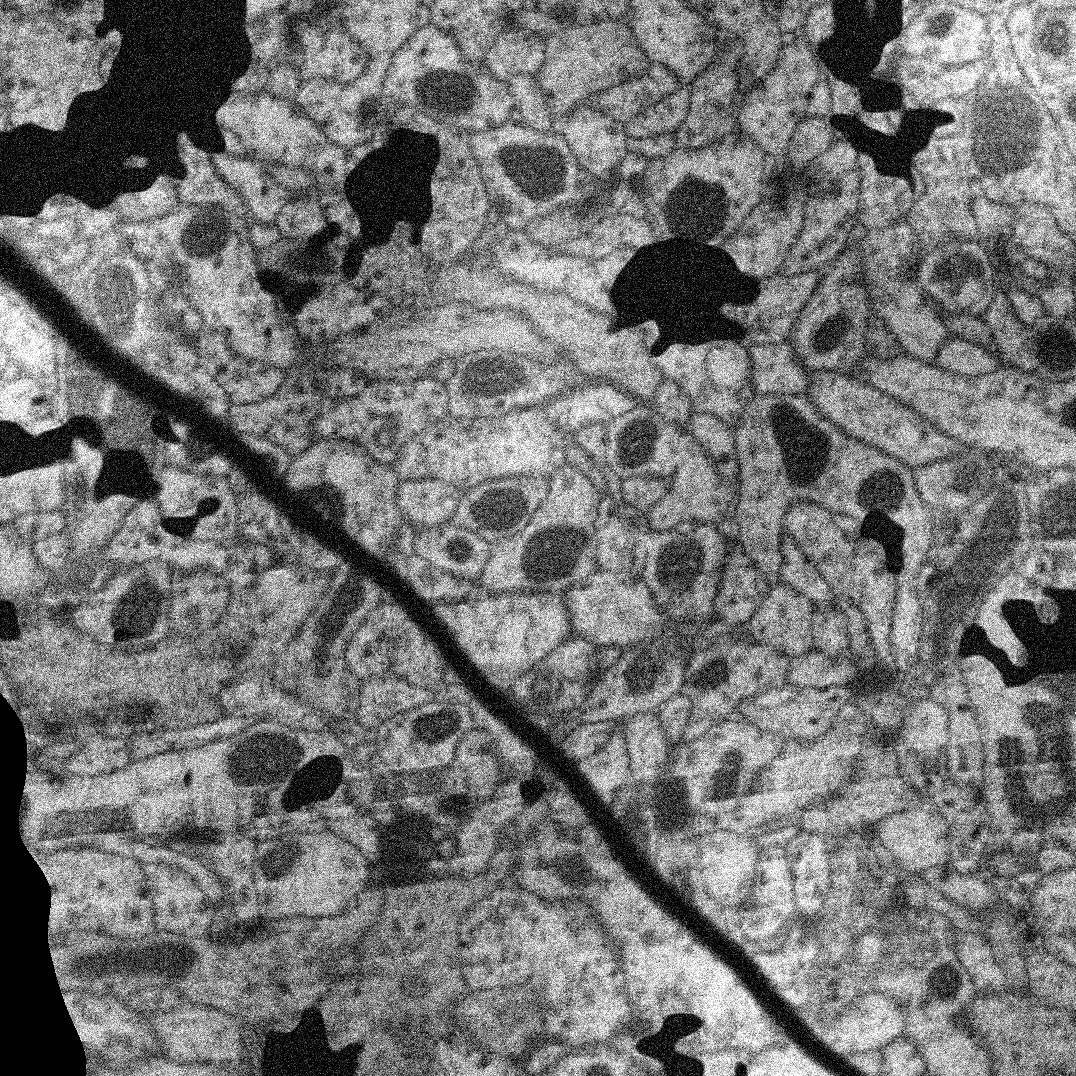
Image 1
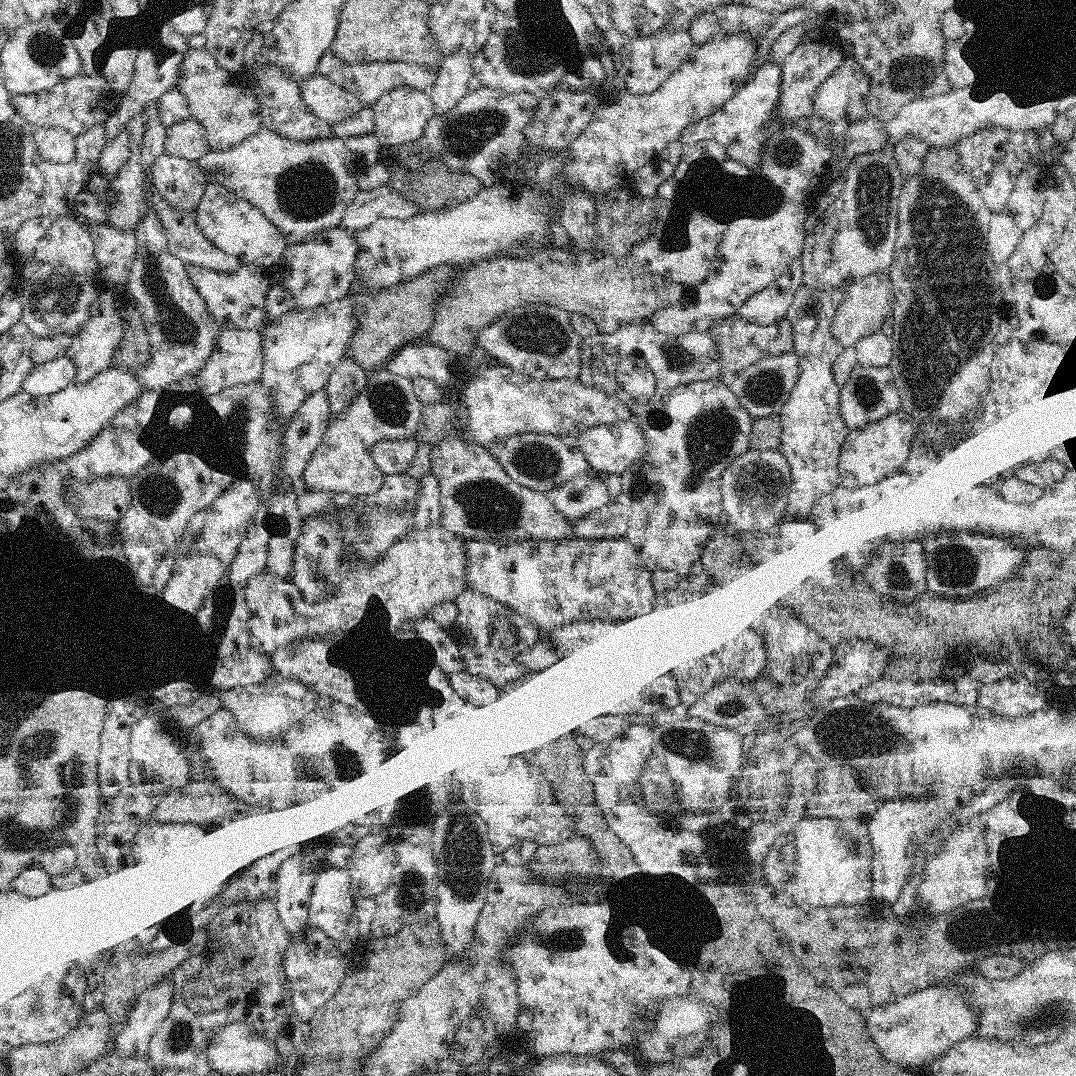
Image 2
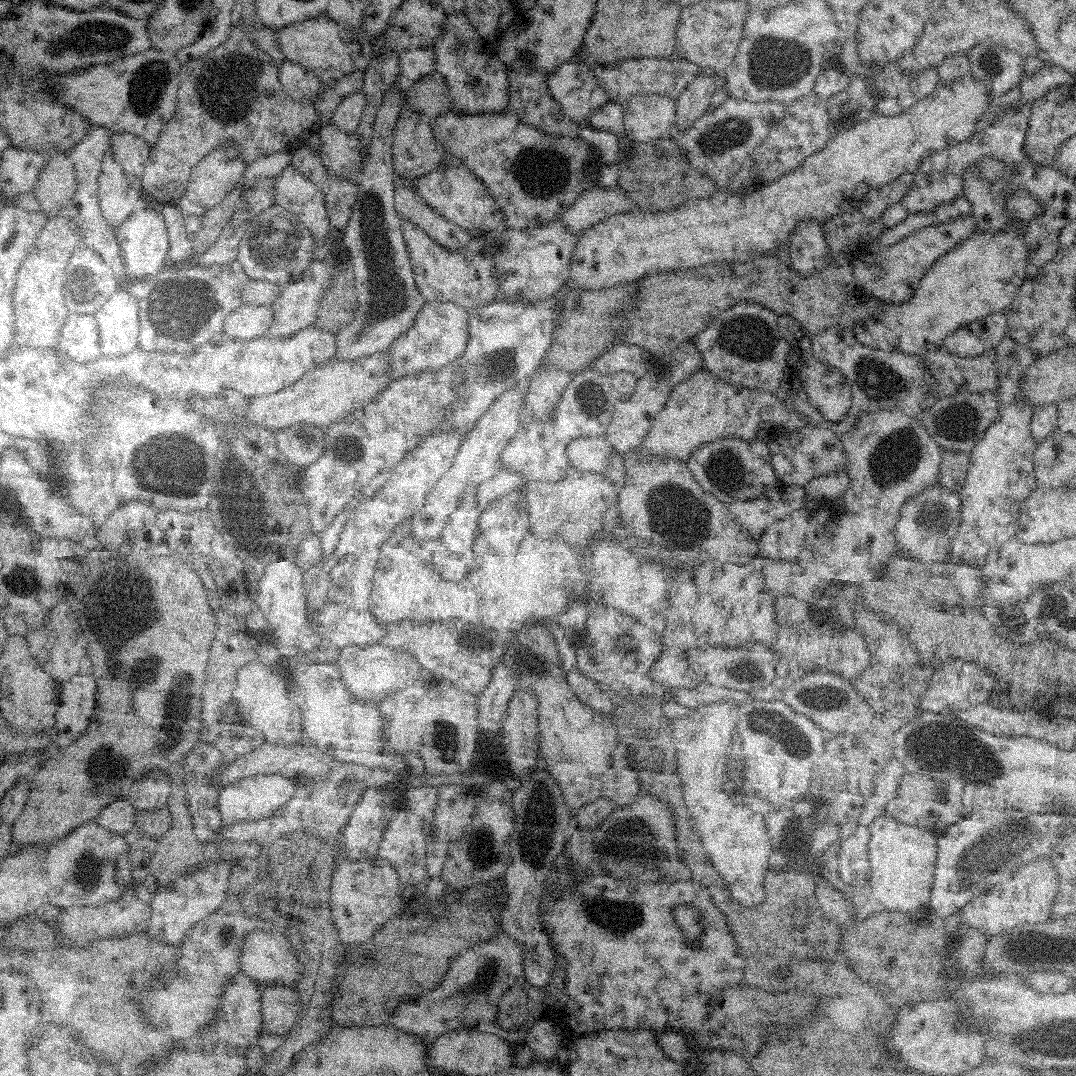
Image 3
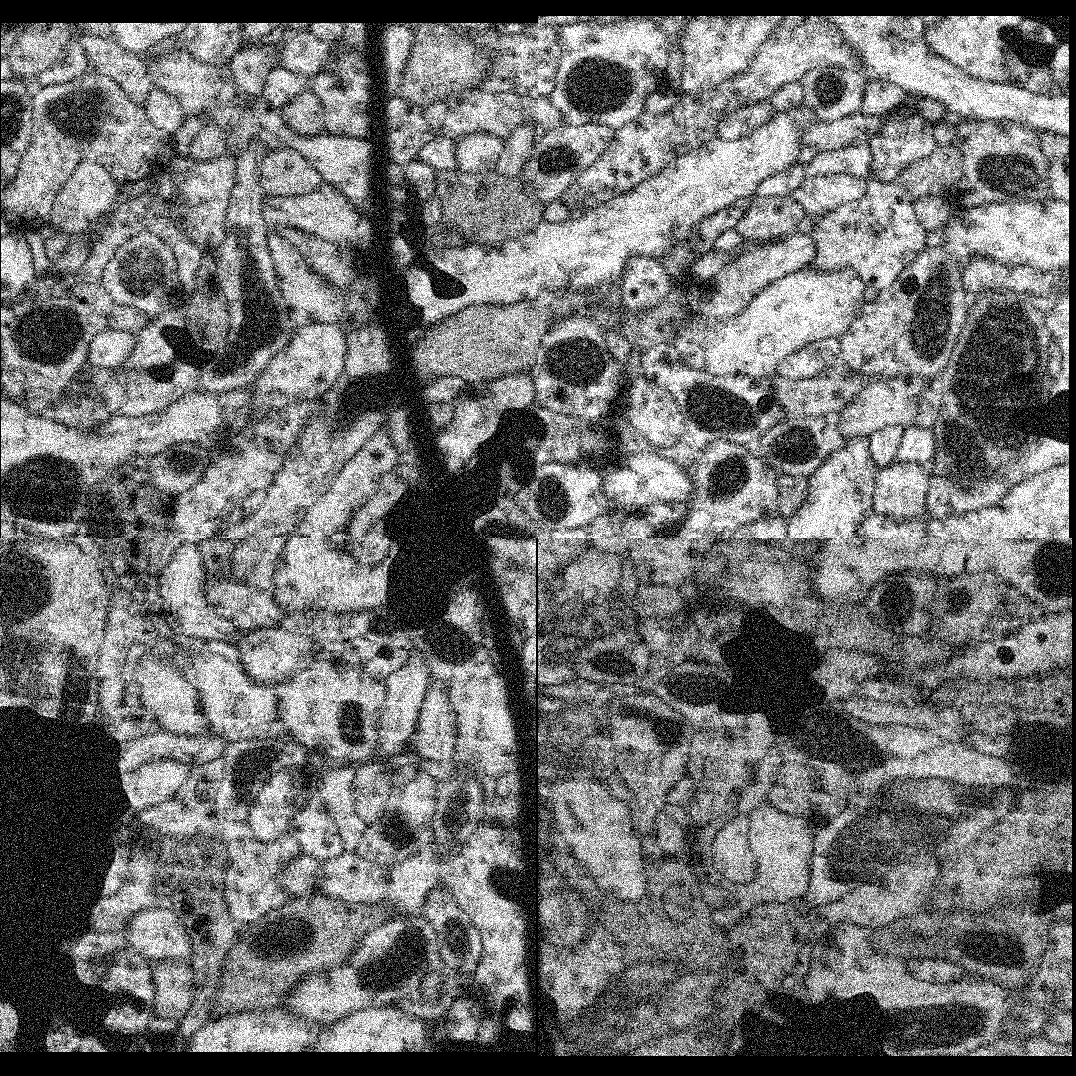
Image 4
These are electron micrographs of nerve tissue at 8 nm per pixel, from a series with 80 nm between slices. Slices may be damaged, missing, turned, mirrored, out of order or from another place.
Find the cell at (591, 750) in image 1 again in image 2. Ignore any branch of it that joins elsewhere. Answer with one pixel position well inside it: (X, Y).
(471, 690)

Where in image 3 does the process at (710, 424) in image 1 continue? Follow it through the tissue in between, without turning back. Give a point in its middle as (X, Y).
(476, 461)

